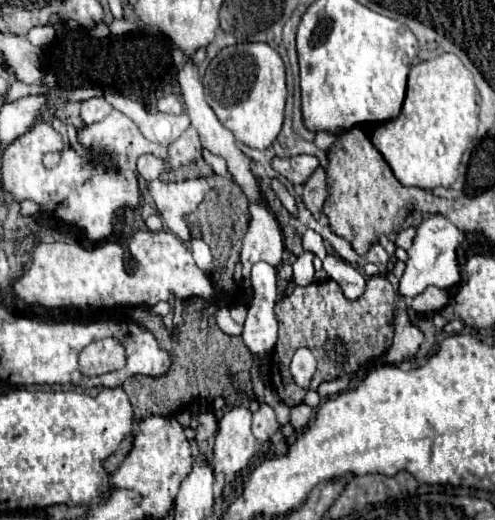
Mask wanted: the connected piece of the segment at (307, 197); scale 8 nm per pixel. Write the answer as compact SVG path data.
M318 166L314 174L304 182L304 190L302 190L302 200L306 208L314 214L314 218L320 216L324 198L326 198L326 172L322 166Z

